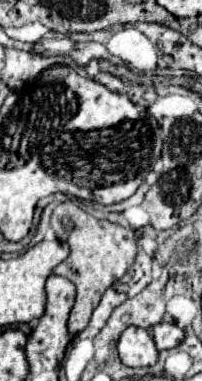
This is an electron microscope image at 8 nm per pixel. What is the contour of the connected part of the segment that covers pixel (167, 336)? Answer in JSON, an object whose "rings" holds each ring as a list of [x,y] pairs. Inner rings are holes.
{"rings":[[[161,322],[153,326],[153,340],[157,344],[159,350],[167,350],[167,348],[175,348],[183,342],[185,332],[183,328],[179,328],[173,322]]]}

